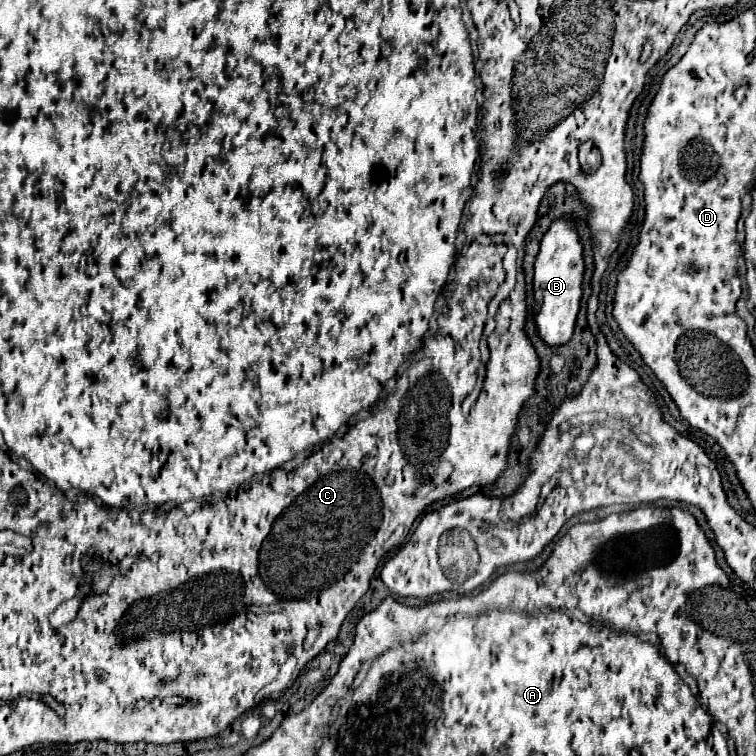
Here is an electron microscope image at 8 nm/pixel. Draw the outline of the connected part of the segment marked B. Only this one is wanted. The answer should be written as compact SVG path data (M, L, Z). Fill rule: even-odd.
M566 216L552 222L548 232L540 242L540 252L534 262L534 300L536 300L536 326L540 338L550 346L566 344L574 334L576 316L580 312L582 300L582 280L584 280L584 246L574 222Z

